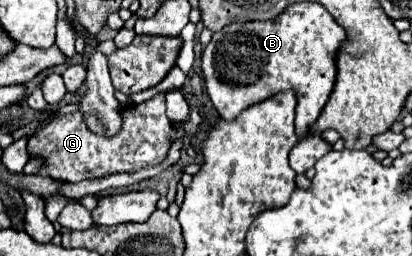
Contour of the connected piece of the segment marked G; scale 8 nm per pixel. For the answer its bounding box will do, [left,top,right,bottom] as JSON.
[27,94,171,182]

